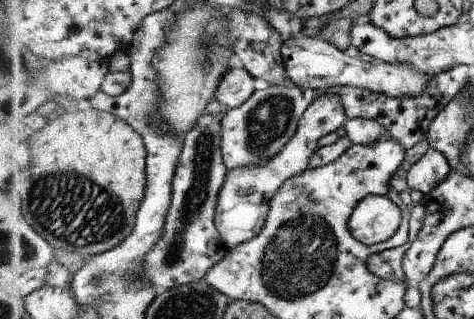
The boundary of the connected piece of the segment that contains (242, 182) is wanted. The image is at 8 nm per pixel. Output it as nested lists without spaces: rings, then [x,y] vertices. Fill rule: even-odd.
[[[325,94],[322,97],[313,99],[313,103],[305,109],[303,117],[301,117],[295,136],[281,149],[278,155],[275,155],[273,160],[270,160],[263,166],[252,166],[240,168],[236,171],[229,171],[226,185],[222,190],[221,203],[218,206],[217,225],[219,232],[222,234],[223,240],[227,243],[230,249],[237,248],[243,243],[252,241],[259,236],[262,229],[265,227],[266,218],[269,216],[269,202],[281,192],[285,186],[285,181],[293,176],[301,174],[310,167],[310,161],[317,152],[317,141],[330,133],[339,132],[339,127],[345,125],[347,115],[344,111],[344,103],[339,94]]]

